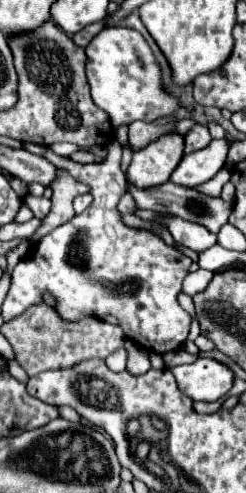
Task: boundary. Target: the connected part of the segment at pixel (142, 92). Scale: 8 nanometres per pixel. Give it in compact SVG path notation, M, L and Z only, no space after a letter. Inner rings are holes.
M104 27L86 47L86 75L94 103L104 109L114 127L132 121L156 121L180 109L178 97L162 87L162 69L140 31L128 27Z

